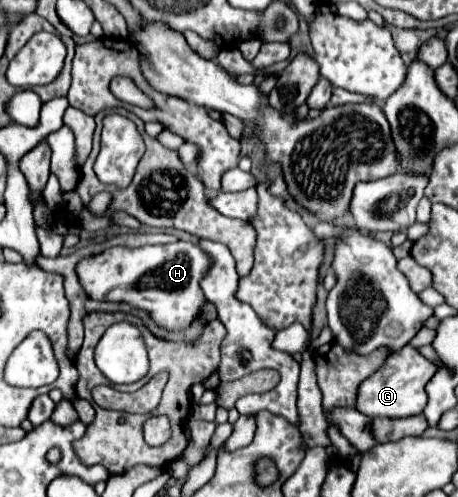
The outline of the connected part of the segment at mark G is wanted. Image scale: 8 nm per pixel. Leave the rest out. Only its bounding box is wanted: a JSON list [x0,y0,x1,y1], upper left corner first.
[357,345,437,417]

